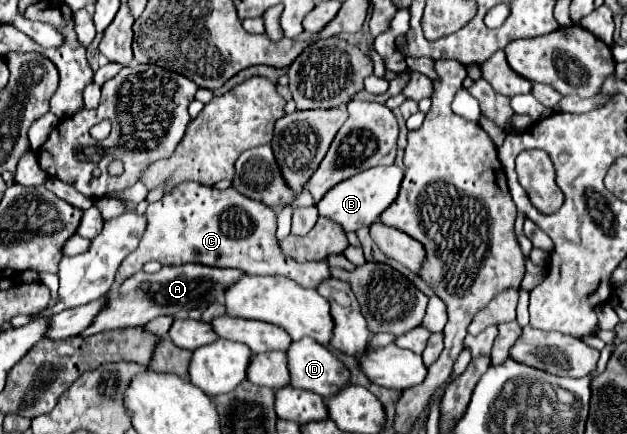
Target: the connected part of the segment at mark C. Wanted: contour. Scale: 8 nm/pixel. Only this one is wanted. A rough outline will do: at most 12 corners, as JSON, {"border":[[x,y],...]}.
{"border":[[177,184],[149,204],[145,234],[113,288],[149,260],[281,274],[305,288],[275,240],[275,210],[233,188]]}

